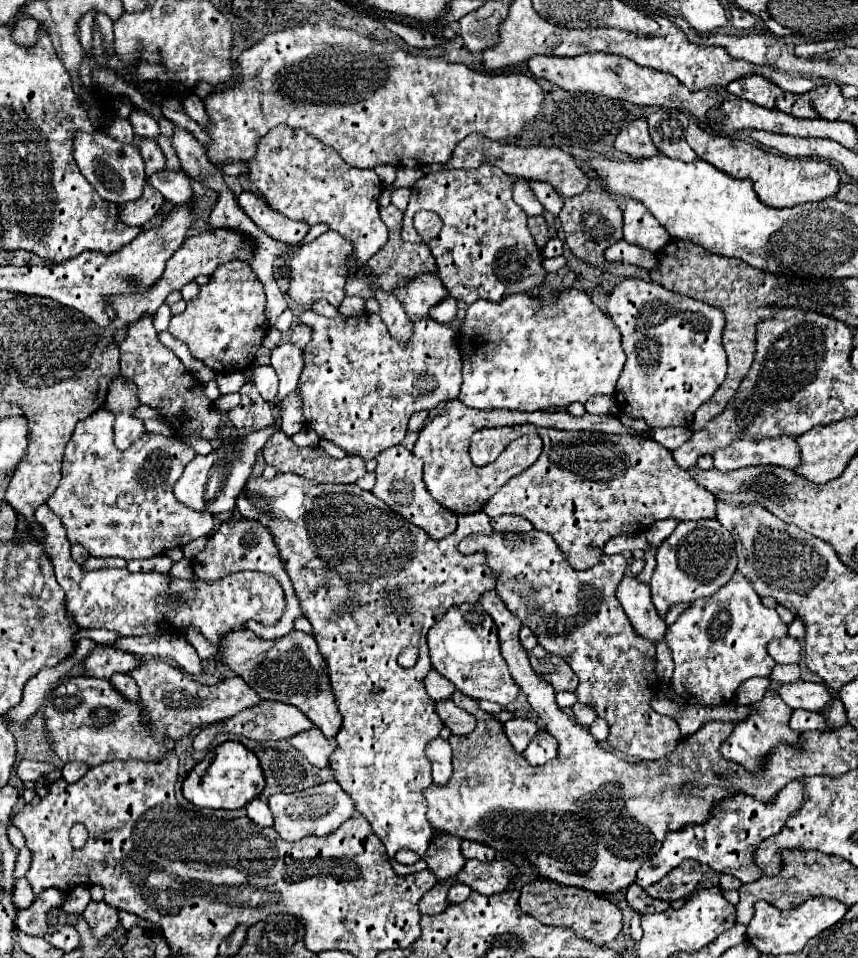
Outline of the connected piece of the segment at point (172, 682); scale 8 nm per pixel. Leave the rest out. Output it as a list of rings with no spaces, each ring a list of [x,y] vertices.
[[[144,659],[140,667],[130,671],[130,675],[140,687],[140,701],[146,709],[144,713],[150,717],[152,733],[156,739],[160,739],[162,735],[180,739],[198,725],[230,719],[242,709],[250,709],[260,703],[258,693],[254,693],[254,689],[250,689],[250,685],[242,681],[242,677],[230,677],[218,685],[208,687],[198,681],[192,681],[186,673],[160,659]]]

